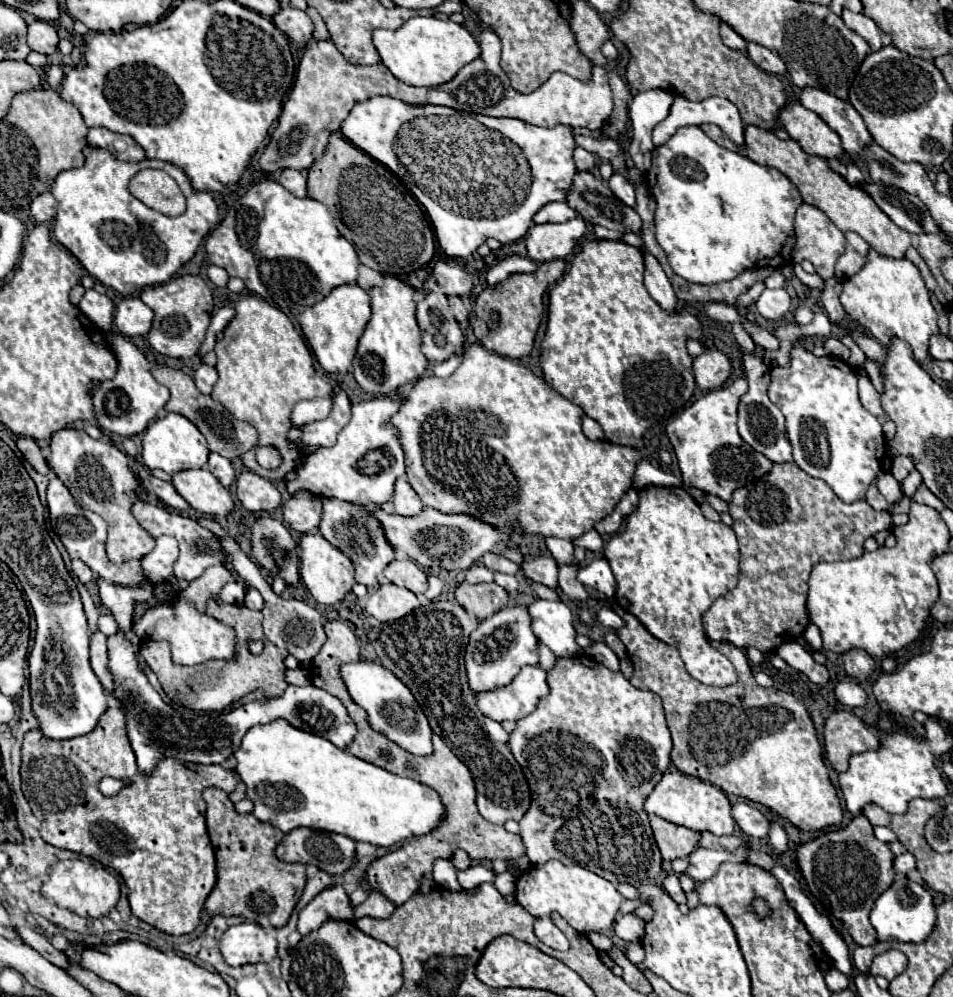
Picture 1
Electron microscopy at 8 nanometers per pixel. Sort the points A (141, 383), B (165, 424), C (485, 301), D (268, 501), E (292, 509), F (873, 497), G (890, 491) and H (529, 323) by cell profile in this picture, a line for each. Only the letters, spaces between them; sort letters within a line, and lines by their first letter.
A
B
C H
D
E
F
G

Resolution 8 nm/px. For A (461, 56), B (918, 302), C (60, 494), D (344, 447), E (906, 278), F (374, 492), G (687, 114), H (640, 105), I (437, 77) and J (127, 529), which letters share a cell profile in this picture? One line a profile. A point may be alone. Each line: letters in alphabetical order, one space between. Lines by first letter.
A I
B E
C
D F
G
H
J

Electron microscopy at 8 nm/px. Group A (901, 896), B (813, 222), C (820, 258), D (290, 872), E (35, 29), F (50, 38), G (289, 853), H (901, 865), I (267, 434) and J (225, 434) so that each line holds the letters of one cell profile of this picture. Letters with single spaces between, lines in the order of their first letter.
A
B C
D
E F
G
H
I
J

